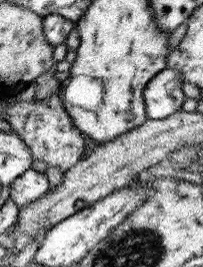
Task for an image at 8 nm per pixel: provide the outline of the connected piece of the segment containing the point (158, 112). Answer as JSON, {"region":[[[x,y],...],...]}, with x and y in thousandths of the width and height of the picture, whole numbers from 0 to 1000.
{"region":[[[823,255],[714,318],[709,378],[734,449],[803,449],[867,423],[916,378],[887,270]]]}

